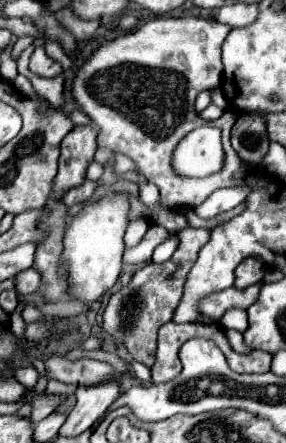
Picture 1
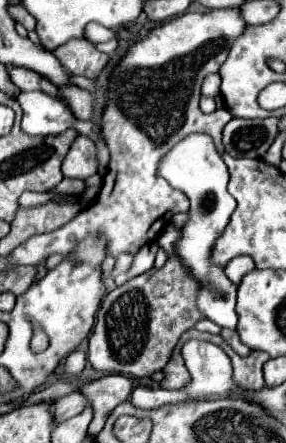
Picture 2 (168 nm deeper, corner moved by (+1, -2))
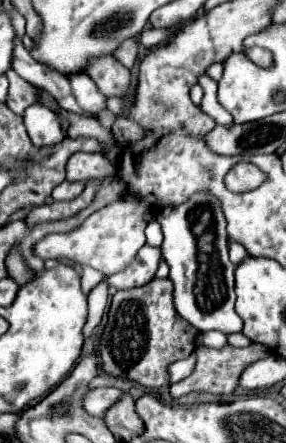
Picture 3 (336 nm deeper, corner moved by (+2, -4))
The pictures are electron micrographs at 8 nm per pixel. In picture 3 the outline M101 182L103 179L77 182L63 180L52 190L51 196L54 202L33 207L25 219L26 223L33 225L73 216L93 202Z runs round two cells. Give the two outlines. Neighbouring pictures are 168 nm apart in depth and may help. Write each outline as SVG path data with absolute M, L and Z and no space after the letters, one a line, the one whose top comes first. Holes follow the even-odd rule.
M103 179L87 181L84 191L72 200L54 201L52 204L43 203L43 206L33 207L25 219L26 223L33 225L73 216L73 214L80 212L93 202L101 182L103 182Z
M63 180L61 184L55 186L51 196L54 198L54 201L72 200L73 198L78 197L86 186L87 181L69 182L69 180Z

